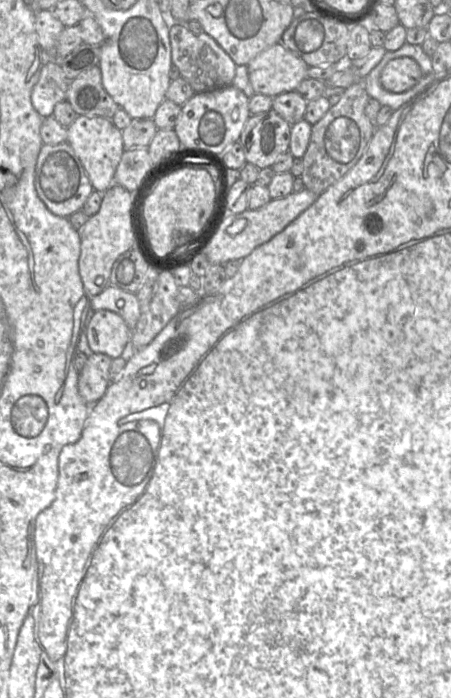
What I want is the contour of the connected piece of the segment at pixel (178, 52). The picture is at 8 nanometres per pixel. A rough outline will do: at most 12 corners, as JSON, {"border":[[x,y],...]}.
{"border":[[171,22],[172,64],[195,93],[231,86],[237,65],[207,33]]}

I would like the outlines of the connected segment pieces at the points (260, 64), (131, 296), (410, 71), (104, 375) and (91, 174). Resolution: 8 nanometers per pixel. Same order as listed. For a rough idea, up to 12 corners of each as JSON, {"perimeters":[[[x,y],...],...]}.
{"perimeters":[[[282,43],[247,65],[254,92],[272,98],[308,78]],[[115,286],[90,297],[93,311],[117,313],[132,330],[141,316],[136,294]],[[411,57],[382,69],[380,83],[392,93],[414,87],[424,73]],[[93,353],[79,372],[78,391],[94,405],[106,393],[111,361]],[[78,115],[67,142],[94,191],[114,184],[125,150],[110,119]]]}

